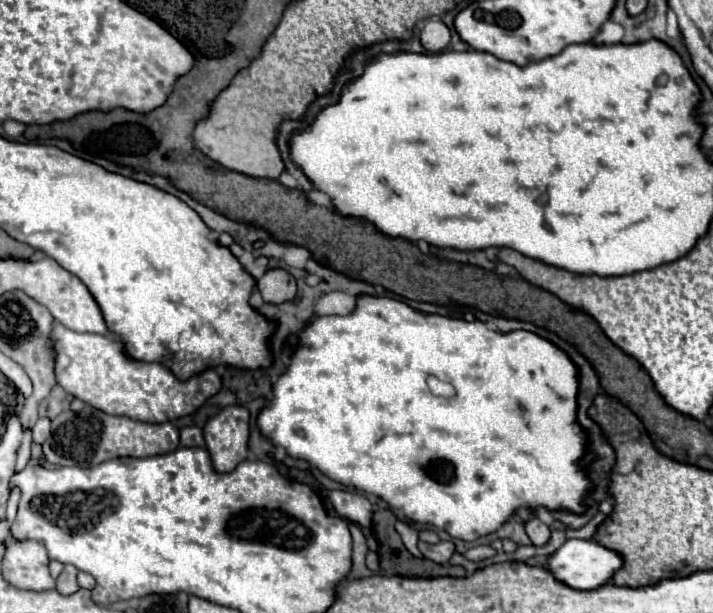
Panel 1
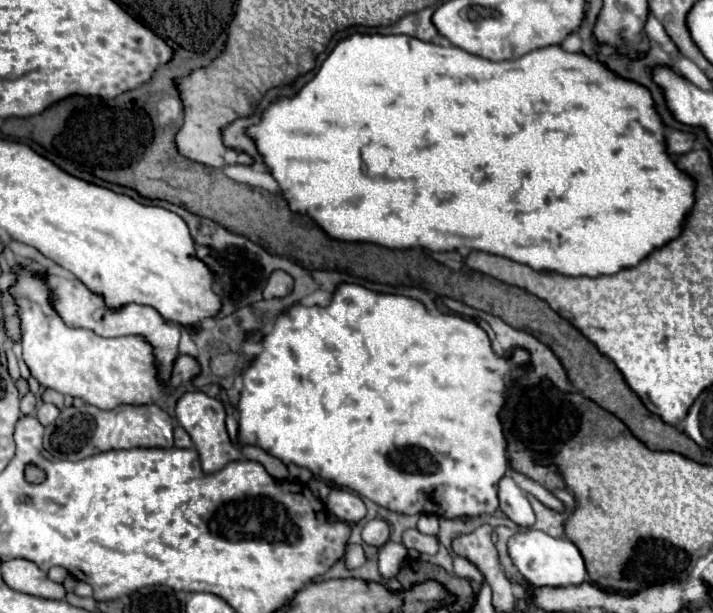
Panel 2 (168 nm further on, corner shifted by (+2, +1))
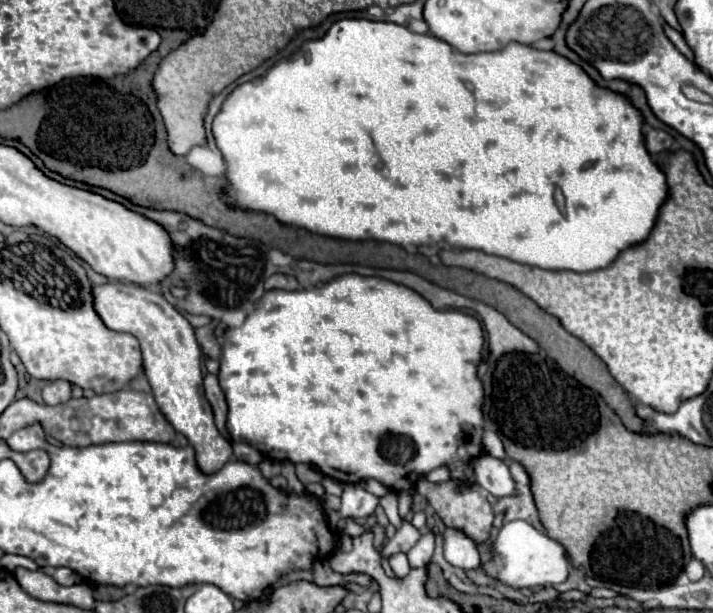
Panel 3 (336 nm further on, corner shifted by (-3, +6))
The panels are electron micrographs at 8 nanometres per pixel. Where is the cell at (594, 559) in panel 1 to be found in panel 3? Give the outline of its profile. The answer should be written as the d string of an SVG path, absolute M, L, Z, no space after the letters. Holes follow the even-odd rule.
M525 520L507 522L501 526L499 534L491 542L491 556L483 562L483 572L489 578L495 578L497 582L521 590L521 588L533 588L533 586L545 586L545 584L559 584L569 574L569 560L565 556L565 550L555 540L549 540L545 532L535 530Z

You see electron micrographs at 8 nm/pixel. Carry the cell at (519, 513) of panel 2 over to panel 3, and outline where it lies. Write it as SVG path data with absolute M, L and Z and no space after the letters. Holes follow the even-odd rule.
M477 456L469 462L475 480L481 484L483 490L487 490L489 494L501 498L507 494L515 492L515 484L511 480L509 468L505 466L505 462L493 458L493 456Z

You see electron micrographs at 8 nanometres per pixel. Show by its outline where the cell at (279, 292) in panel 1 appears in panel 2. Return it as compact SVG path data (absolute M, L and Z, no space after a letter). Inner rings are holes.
M274 271L268 277L268 283L264 287L264 299L274 299L274 297L286 297L292 293L294 287L294 279L284 273L284 271Z

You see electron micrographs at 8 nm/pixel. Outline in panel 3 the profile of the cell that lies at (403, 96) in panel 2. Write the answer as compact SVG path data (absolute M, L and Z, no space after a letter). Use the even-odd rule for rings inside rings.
M343 18L333 22L323 38L305 40L295 54L277 60L265 74L235 86L213 118L211 132L225 160L227 186L221 198L231 208L265 212L275 216L281 224L299 226L331 238L381 240L397 246L421 246L447 240L457 248L481 250L543 270L589 272L609 266L621 248L645 240L649 228L653 228L657 204L665 200L665 176L661 176L661 170L645 150L641 124L641 114L625 96L597 88L577 64L551 50L543 52L513 42L497 52L461 54L431 34L415 34L393 22ZM557 190L561 190L567 200L565 210L565 202L559 206Z

